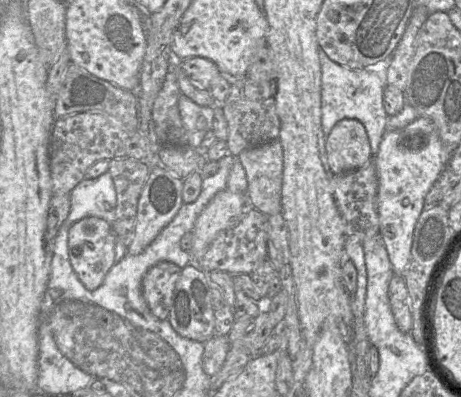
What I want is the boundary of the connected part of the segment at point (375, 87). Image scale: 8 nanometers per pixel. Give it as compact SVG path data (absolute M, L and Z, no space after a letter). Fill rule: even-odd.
M320 46L318 54L321 66L322 127L326 138L340 120L357 119L367 131L371 154L374 157L388 129L388 114L383 105L383 92L388 84L387 70L391 63L391 55L363 69L349 69L331 60Z

